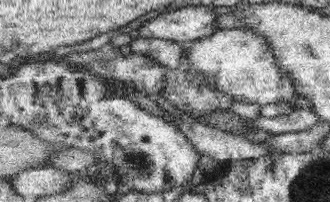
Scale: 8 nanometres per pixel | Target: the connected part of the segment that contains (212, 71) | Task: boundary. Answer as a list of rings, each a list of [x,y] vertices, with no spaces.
[[[240,27],[214,32],[209,37],[190,42],[187,56],[189,68],[201,72],[209,84],[215,82],[215,88],[231,94],[238,102],[264,105],[291,100],[293,104],[300,96],[296,92],[292,77],[281,70],[279,60],[267,38],[252,29]]]

